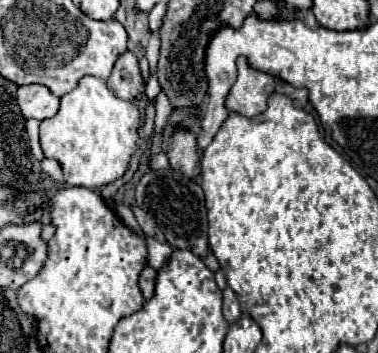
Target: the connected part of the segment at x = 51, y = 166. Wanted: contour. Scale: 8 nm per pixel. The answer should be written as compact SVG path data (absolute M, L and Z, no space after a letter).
M44 157L44 159L40 161L40 167L42 167L42 171L46 171L46 173L48 173L50 177L54 177L56 181L60 181L60 183L64 181L64 179L62 179L62 169L60 169L60 165L58 165L56 161L50 161L50 159Z

